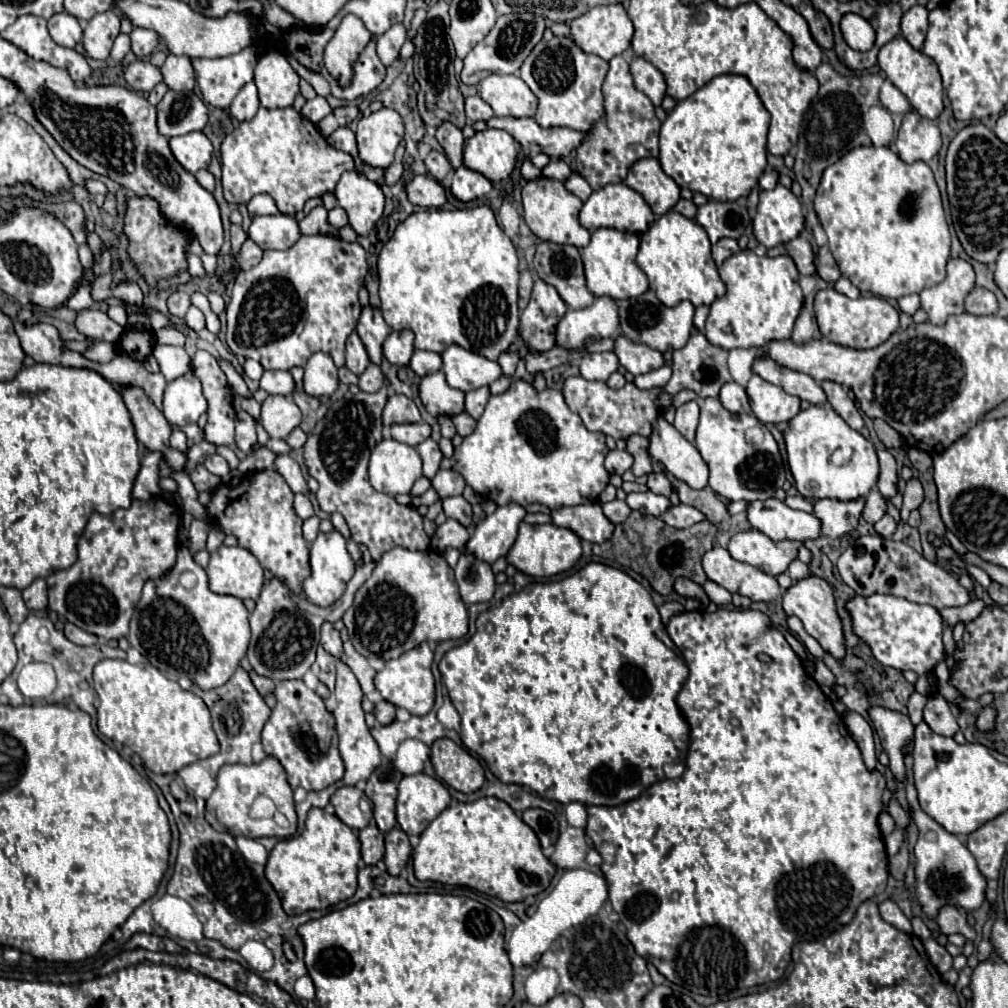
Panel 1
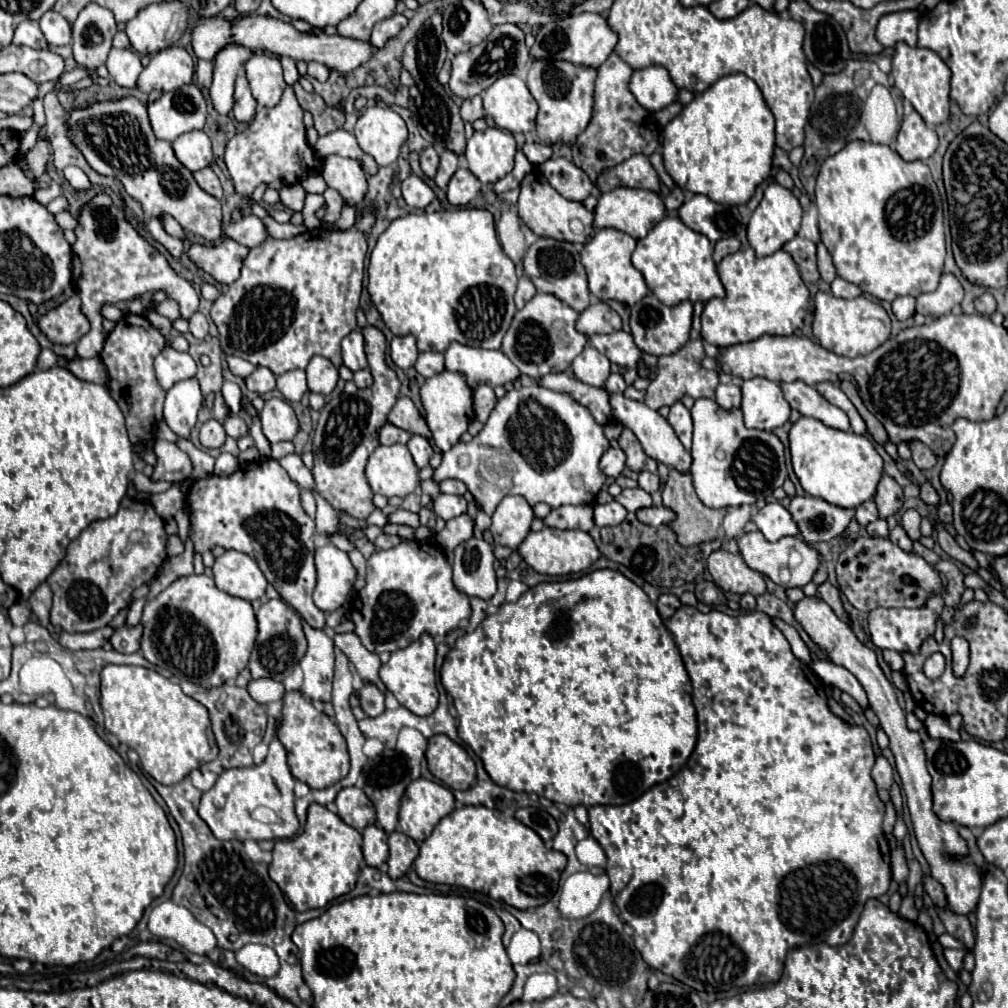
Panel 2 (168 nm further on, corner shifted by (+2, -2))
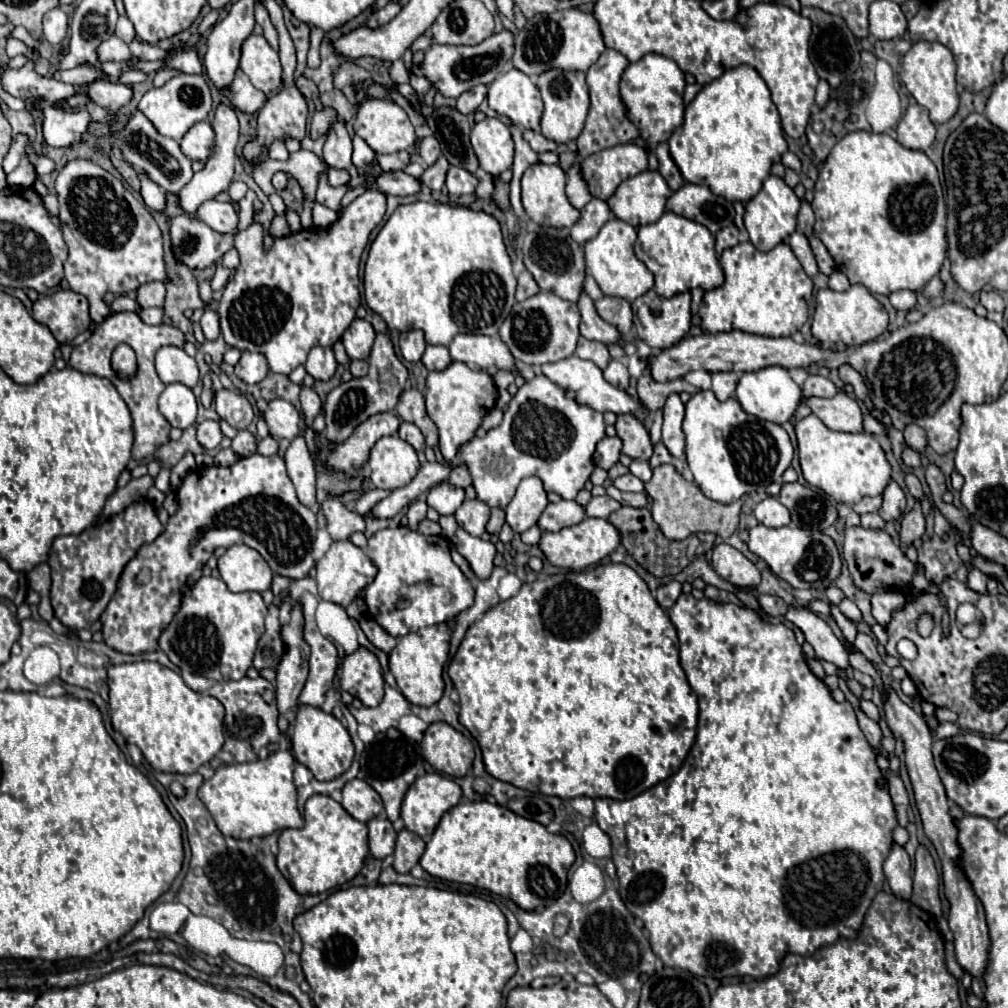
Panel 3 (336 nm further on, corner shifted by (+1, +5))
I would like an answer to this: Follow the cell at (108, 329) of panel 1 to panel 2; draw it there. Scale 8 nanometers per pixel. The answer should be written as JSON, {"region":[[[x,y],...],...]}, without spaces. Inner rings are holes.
{"region":[[[76,295],[42,315],[38,327],[56,345],[76,345],[90,331],[90,323],[82,315],[80,299],[76,299]]]}

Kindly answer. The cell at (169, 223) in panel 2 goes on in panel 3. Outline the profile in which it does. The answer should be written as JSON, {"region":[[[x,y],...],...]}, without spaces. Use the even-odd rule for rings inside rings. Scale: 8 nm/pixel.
{"region":[[[139,172],[139,178],[141,178],[141,196],[147,208],[153,212],[165,212],[165,206],[167,206],[165,192],[155,182],[151,182],[143,172]]]}

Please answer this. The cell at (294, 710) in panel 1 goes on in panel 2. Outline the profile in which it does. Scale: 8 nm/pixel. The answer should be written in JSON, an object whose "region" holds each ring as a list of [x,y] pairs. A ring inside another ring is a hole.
{"region":[[[286,693],[282,705],[282,725],[278,737],[288,751],[288,765],[296,779],[306,783],[312,789],[324,789],[346,777],[350,769],[350,757],[346,749],[346,741],[334,721],[318,711],[302,693]]]}

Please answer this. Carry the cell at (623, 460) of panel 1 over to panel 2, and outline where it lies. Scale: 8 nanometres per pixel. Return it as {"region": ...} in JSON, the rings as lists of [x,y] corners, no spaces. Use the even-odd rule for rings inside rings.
{"region":[[[608,449],[602,459],[600,459],[600,469],[604,475],[608,477],[618,477],[622,473],[622,469],[626,467],[626,457],[622,449]]]}

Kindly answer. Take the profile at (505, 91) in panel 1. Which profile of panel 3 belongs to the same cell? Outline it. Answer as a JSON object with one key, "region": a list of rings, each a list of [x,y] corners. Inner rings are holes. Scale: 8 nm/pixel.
{"region":[[[517,68],[501,74],[489,84],[489,108],[497,114],[509,118],[513,124],[523,128],[539,130],[539,120],[543,114],[543,100],[537,86],[527,74]]]}

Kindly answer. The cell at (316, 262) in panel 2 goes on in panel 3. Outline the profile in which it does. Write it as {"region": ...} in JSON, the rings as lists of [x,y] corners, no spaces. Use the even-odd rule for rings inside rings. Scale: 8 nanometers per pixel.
{"region":[[[367,190],[363,196],[353,200],[341,218],[329,228],[309,228],[295,234],[273,238],[273,246],[267,250],[263,244],[265,228],[261,222],[253,222],[249,228],[235,236],[235,248],[239,252],[241,264],[229,278],[219,300],[221,334],[225,342],[237,350],[261,352],[269,368],[279,374],[289,374],[299,364],[305,364],[307,354],[313,346],[331,348],[341,340],[345,328],[353,322],[359,308],[359,262],[361,254],[369,242],[371,230],[383,220],[387,200],[383,192]]]}

